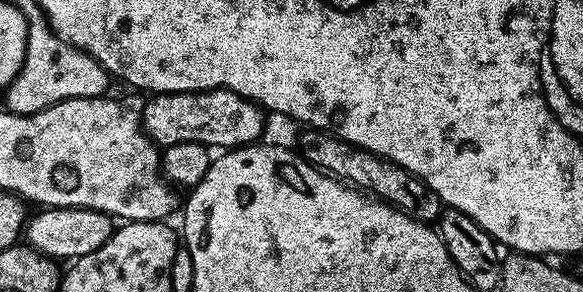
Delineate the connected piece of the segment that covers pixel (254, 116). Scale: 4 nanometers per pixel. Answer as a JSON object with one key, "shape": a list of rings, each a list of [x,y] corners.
{"shape":[[[213,88],[207,92],[164,92],[151,95],[147,100],[150,101],[146,109],[143,107],[140,112],[142,126],[159,149],[165,150],[180,142],[196,142],[211,150],[229,150],[263,139],[263,109],[227,88]]]}

